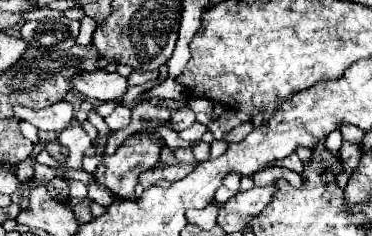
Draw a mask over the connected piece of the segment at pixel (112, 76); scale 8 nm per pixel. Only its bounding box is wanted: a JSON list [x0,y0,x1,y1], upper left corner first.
[72,72,128,102]

